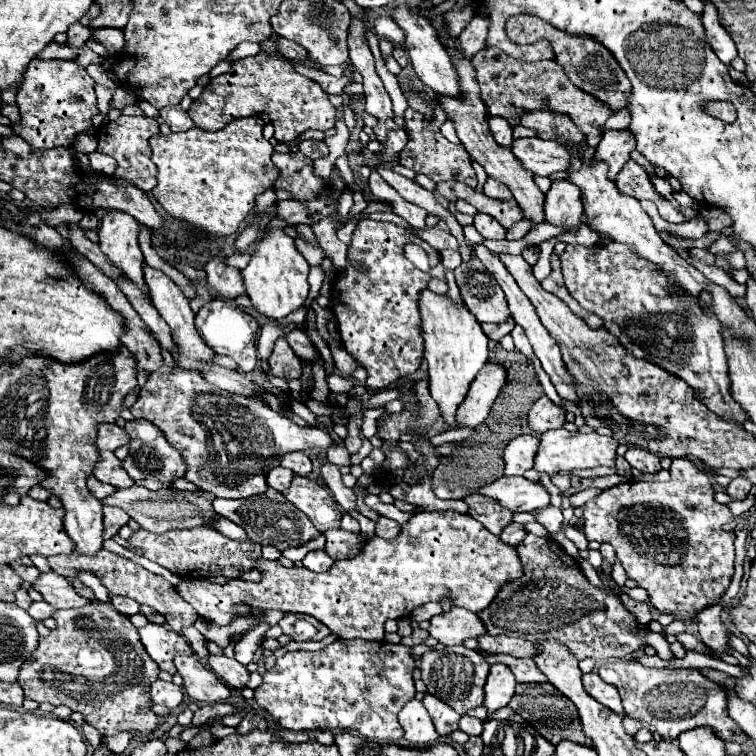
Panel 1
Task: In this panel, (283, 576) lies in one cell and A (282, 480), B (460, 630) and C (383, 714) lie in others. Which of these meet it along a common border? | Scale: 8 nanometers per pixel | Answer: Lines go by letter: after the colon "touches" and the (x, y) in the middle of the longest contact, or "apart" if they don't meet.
A: apart
B: touches (465, 609)
C: touches (361, 639)

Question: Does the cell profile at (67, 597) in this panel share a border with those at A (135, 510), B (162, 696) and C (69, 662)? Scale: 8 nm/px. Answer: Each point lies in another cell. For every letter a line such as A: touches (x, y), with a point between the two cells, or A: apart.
A: apart
B: apart
C: touches (73, 607)

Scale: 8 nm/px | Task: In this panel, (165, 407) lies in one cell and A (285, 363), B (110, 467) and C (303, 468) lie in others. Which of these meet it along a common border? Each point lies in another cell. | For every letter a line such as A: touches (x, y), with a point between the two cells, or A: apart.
A: apart
B: apart
C: touches (291, 451)

